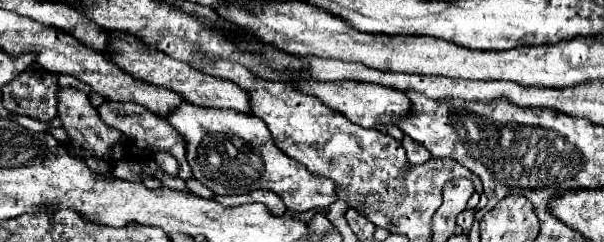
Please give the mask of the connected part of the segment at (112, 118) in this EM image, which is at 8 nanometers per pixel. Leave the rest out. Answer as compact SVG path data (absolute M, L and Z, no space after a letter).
M105 101L103 107L99 107L97 111L99 111L99 117L103 119L103 123L107 123L109 127L121 131L137 147L151 149L151 151L167 151L167 153L171 153L179 161L179 173L177 173L177 177L181 177L181 179L189 179L191 177L191 169L187 165L187 159L185 159L185 143L183 143L183 137L179 137L179 133L165 119L161 119L159 115L151 113L149 109L145 109L145 107L137 105L137 103Z

